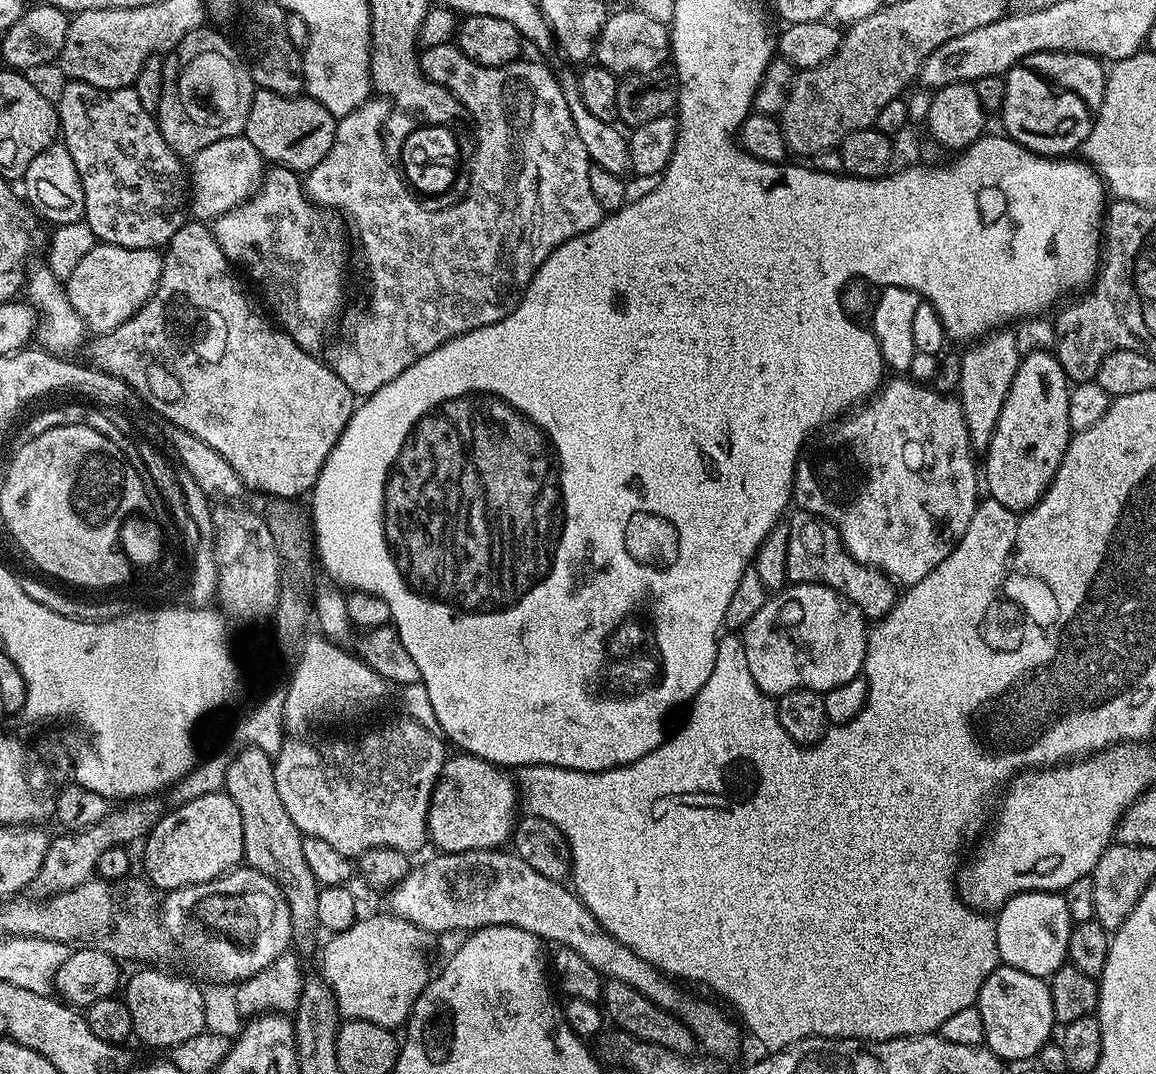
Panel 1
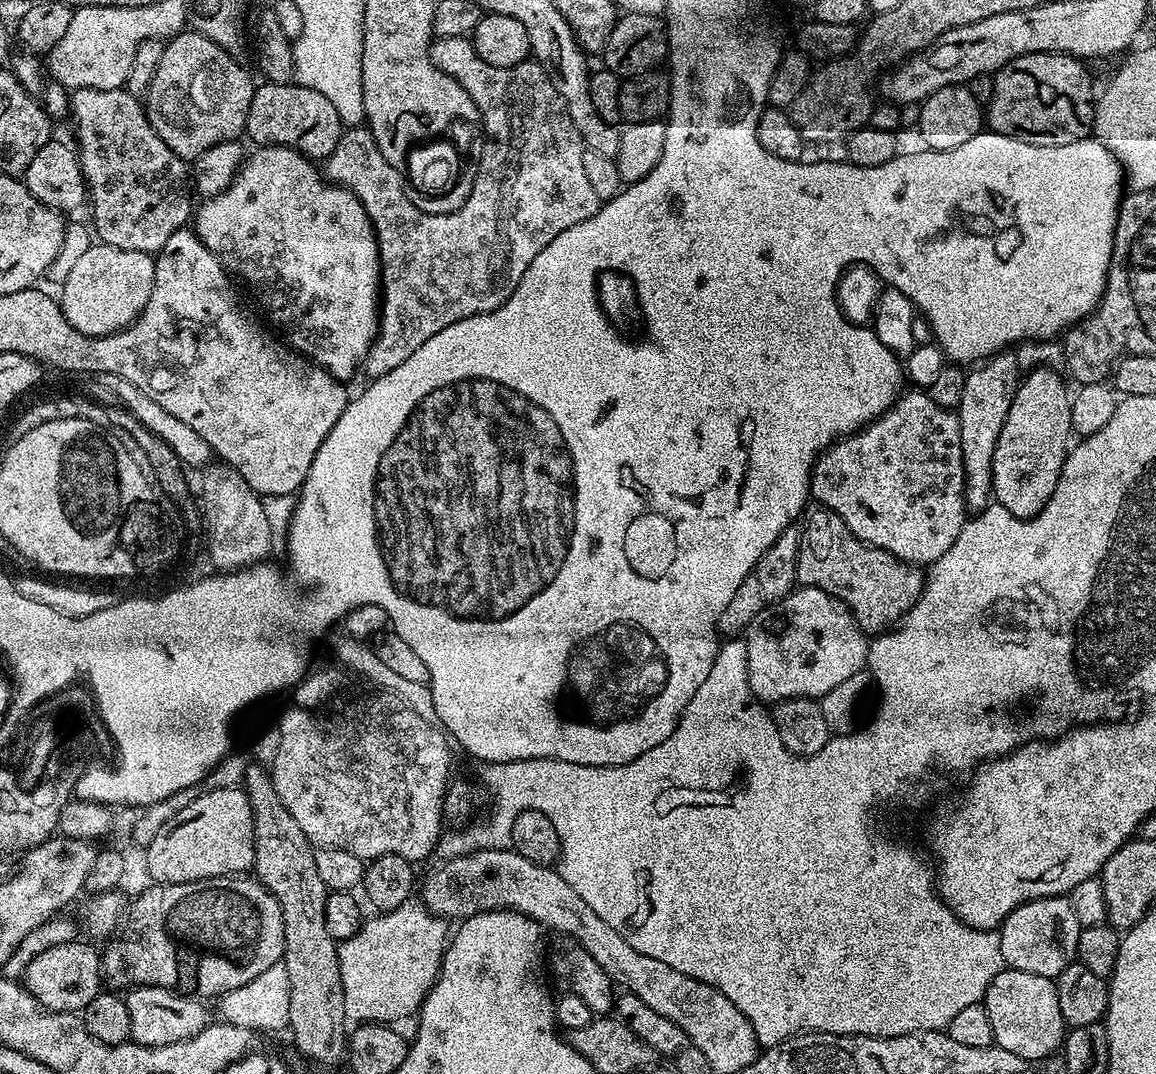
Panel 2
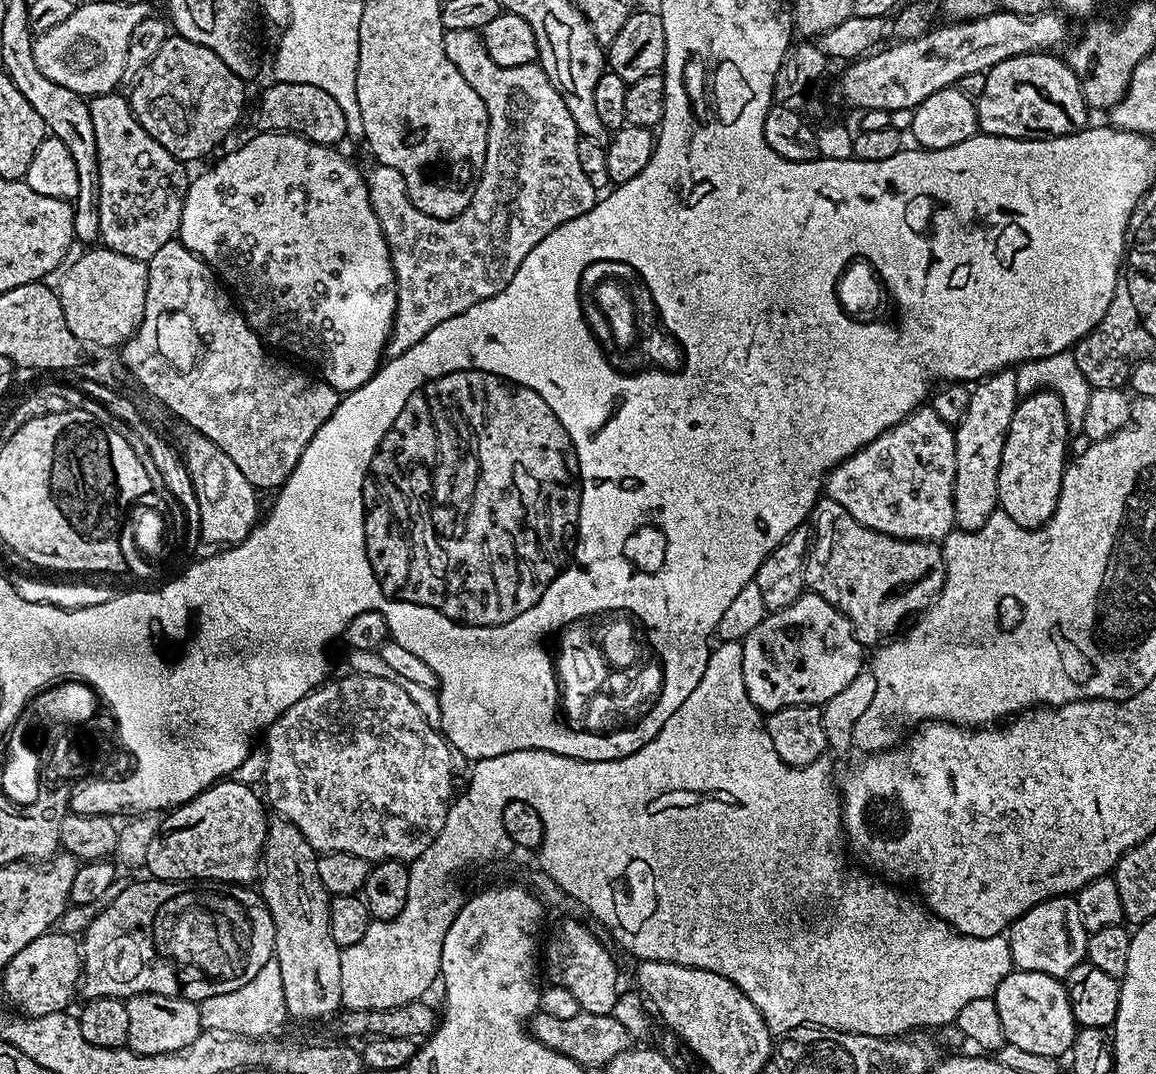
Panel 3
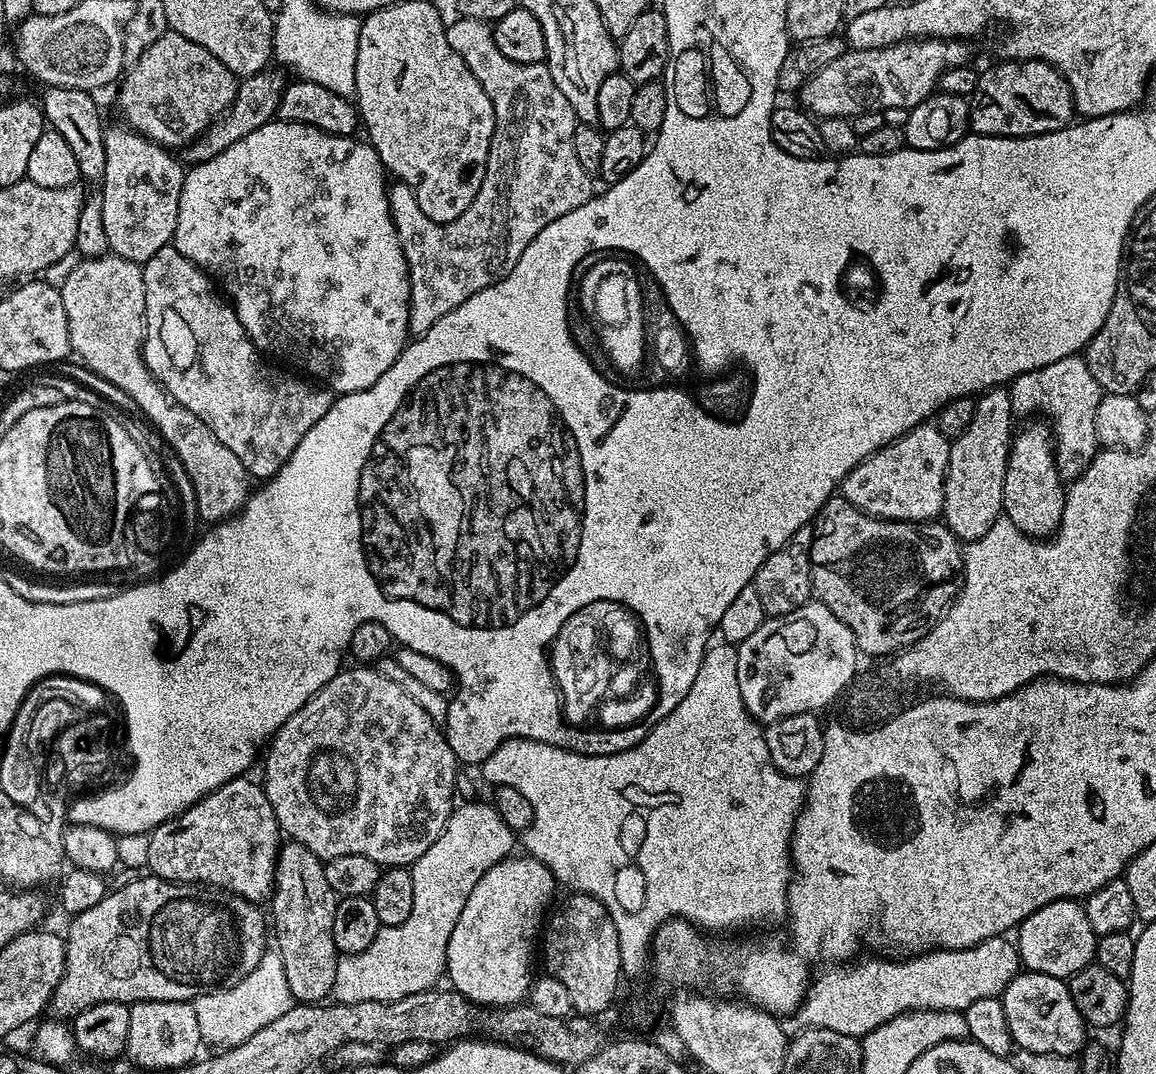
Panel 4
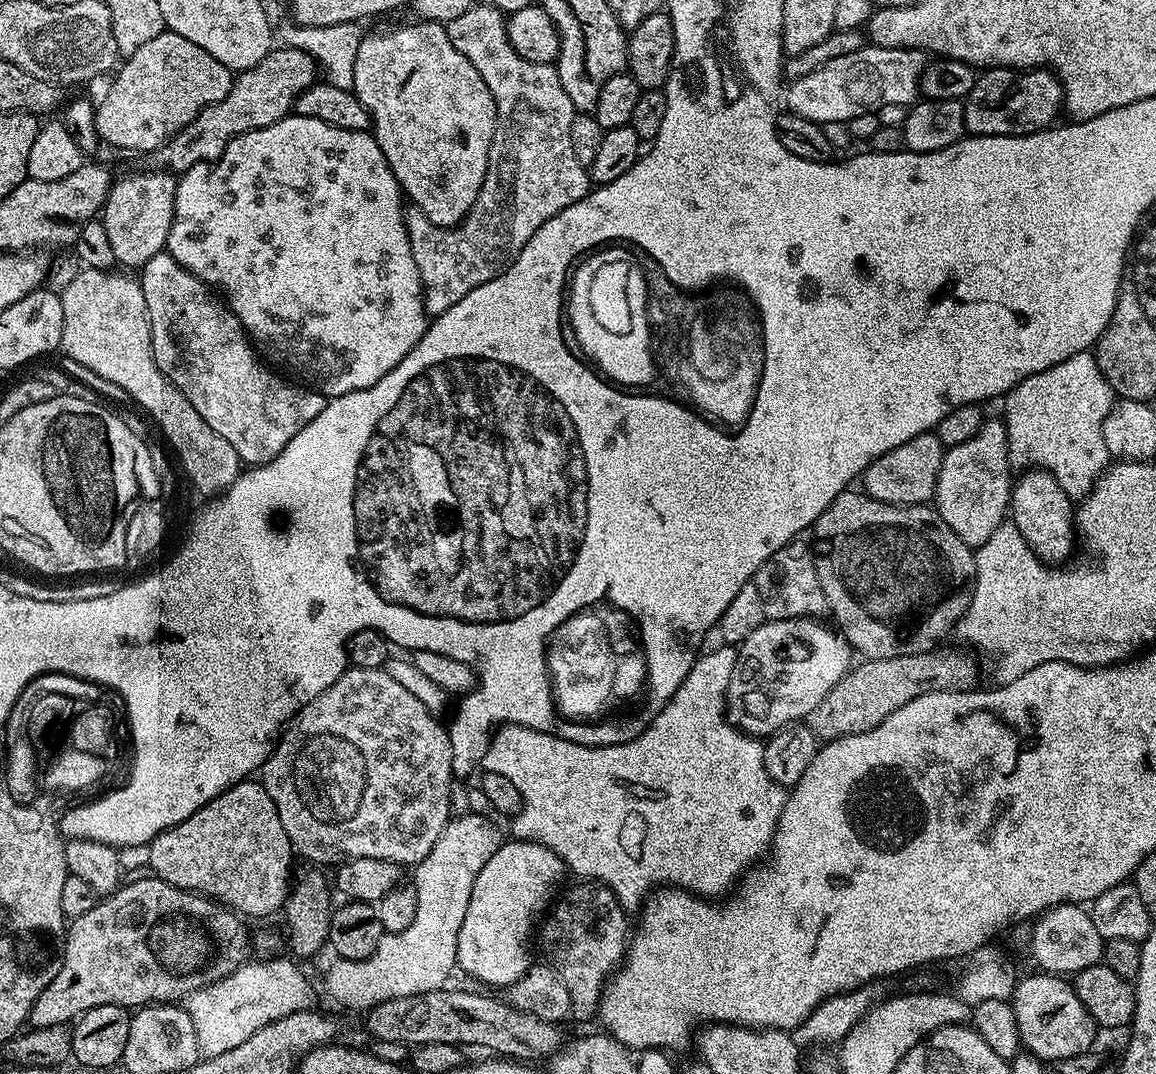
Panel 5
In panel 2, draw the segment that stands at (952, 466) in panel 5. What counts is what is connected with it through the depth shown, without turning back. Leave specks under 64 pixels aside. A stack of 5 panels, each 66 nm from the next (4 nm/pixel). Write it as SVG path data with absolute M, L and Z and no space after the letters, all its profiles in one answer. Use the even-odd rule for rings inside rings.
M1005 350L989 356L987 360L977 363L964 378L958 415L964 455L964 507L972 514L981 512L994 500L992 494L994 446L998 446L998 434L1002 434L1006 414L1010 414L1010 402L1014 402L1014 394L1022 379L1020 364L1016 361L1014 353L1015 351Z

